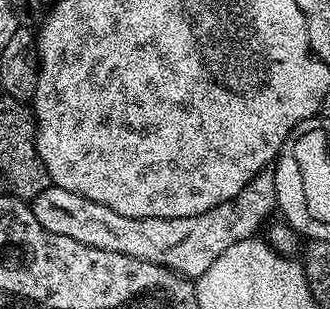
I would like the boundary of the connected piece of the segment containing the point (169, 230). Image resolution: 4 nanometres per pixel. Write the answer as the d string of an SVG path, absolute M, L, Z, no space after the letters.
M270 168L259 172L239 194L231 197L231 201L223 201L215 205L215 209L207 209L207 213L199 213L195 217L123 217L123 213L115 213L115 209L99 205L99 201L91 201L79 193L52 185L32 199L31 206L39 225L59 237L72 237L95 249L127 253L155 265L169 267L186 277L200 277L207 273L207 269L211 269L211 261L215 261L223 249L231 249L231 245L239 241L254 238L260 232L257 230L266 226L272 218L271 213L274 214L278 208L274 173Z

